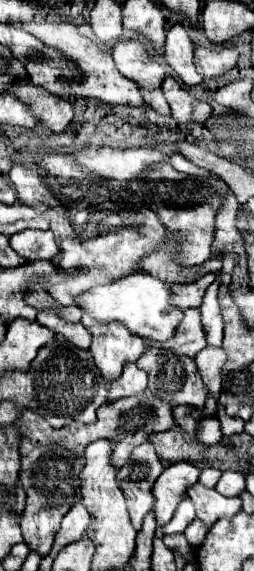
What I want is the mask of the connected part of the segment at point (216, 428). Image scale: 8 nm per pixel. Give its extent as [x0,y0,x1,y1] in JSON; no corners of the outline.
[195,416,223,446]

